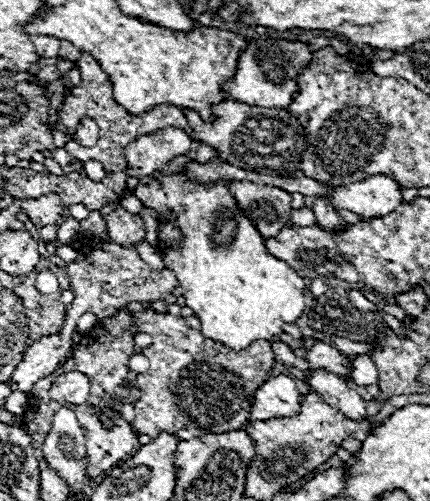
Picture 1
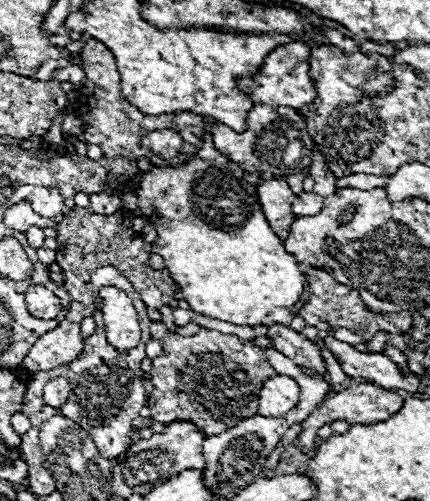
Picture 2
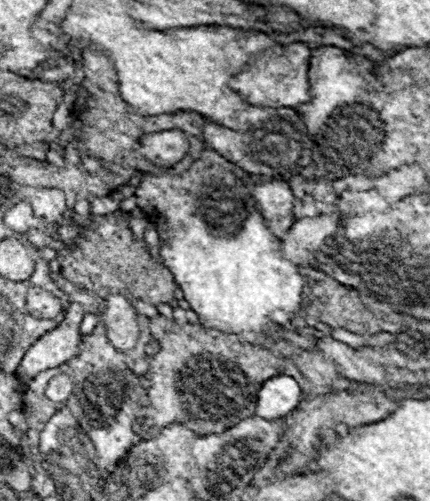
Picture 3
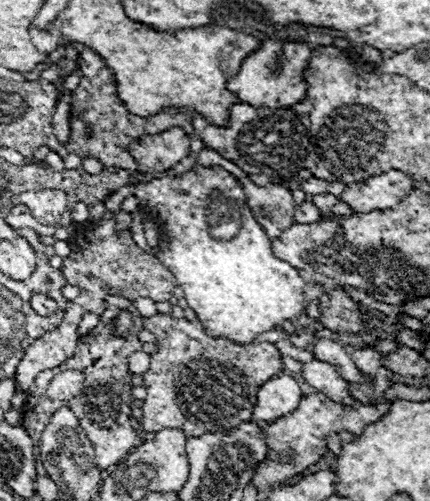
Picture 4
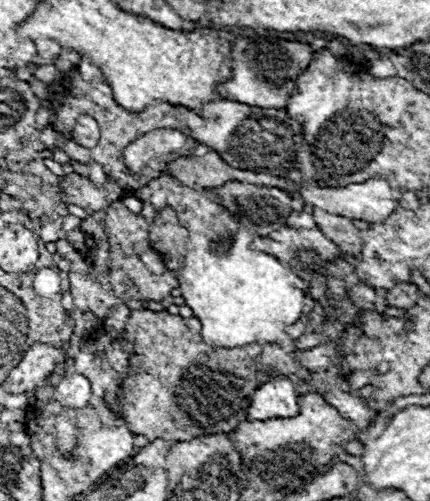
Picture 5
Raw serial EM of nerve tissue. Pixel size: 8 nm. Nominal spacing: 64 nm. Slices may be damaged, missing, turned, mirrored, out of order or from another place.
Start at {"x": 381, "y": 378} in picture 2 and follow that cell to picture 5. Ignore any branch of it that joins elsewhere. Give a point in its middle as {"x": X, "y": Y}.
{"x": 317, "y": 360}

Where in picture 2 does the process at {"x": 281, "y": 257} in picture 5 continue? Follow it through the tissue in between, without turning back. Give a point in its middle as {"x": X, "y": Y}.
{"x": 410, "y": 255}

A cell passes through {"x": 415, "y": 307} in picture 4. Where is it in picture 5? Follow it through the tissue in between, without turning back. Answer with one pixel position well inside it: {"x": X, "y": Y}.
{"x": 405, "y": 296}

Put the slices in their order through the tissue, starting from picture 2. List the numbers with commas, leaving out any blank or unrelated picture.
2, 3, 4, 1, 5

